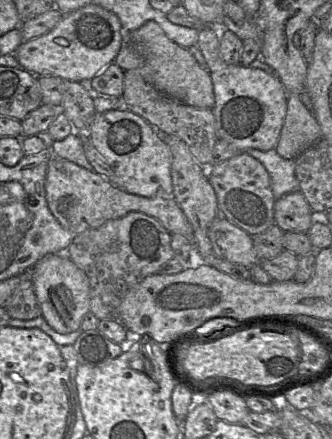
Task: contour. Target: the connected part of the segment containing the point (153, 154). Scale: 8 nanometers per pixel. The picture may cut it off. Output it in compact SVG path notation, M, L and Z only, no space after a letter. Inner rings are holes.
M124 106L97 113L88 138L116 175L116 187L143 197L173 197L172 153L154 127Z

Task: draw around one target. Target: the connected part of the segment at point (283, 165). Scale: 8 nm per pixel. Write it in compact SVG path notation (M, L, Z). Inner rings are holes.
M249 148L244 150L244 152L260 161L266 168L270 176L271 188L275 200L288 193L300 190L295 174L294 159L281 157L275 148L268 151Z

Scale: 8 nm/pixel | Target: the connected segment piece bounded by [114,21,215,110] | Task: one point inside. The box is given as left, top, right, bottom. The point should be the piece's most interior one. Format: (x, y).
(172, 69)

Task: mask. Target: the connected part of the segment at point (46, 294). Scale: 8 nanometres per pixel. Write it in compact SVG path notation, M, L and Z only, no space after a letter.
M47 254L29 271L42 317L60 334L78 330L83 317L90 312L90 283L86 273L65 254Z

